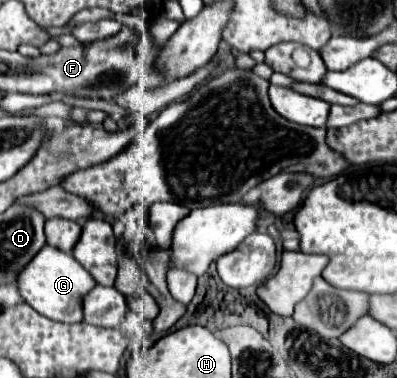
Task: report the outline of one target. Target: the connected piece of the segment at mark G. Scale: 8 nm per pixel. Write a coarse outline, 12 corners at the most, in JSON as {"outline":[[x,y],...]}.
{"outline":[[44,246],[18,276],[26,304],[82,322],[96,286],[72,254]]}

